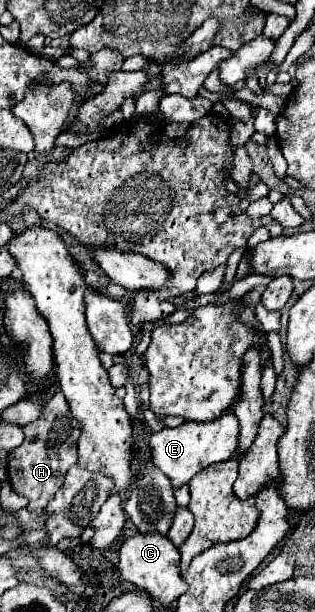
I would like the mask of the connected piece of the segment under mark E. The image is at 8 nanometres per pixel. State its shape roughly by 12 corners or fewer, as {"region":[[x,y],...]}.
{"region":[[232,411],[150,437],[152,461],[174,487],[230,459]]}

